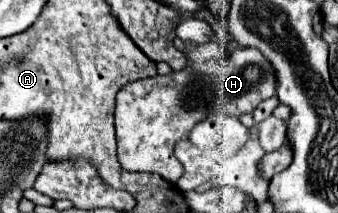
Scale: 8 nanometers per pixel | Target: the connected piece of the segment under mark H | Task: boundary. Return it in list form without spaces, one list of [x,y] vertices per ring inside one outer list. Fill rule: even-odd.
[[[237,48],[229,62],[189,64],[181,72],[129,82],[117,94],[115,136],[117,156],[129,172],[153,172],[177,184],[183,174],[181,162],[173,154],[177,140],[185,140],[191,128],[205,120],[215,106],[225,106],[233,116],[253,112],[261,100],[275,96],[275,70],[257,48]]]

